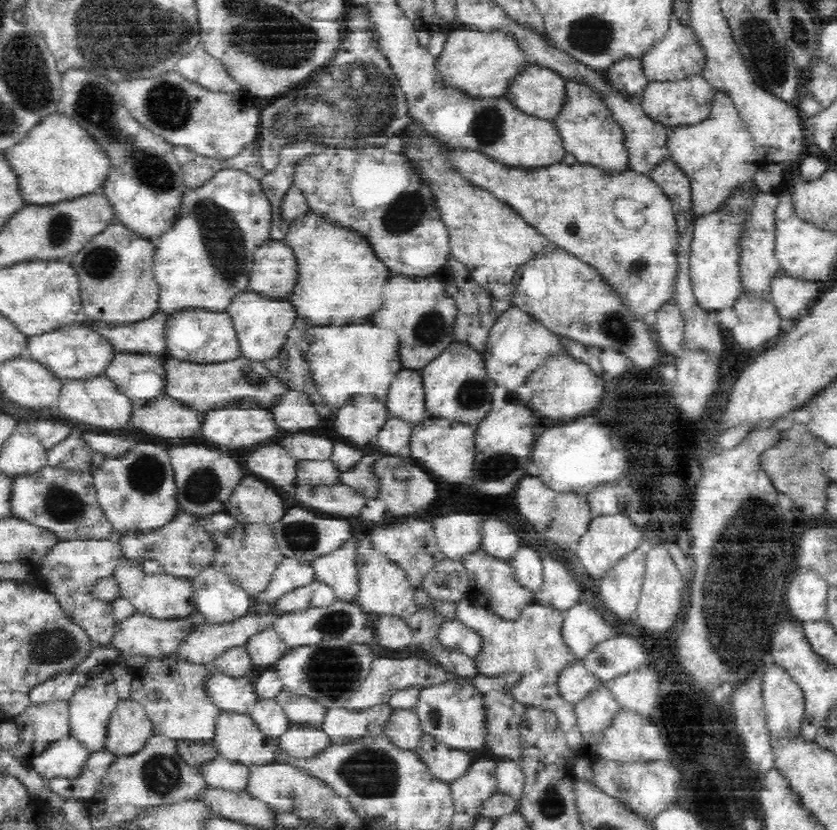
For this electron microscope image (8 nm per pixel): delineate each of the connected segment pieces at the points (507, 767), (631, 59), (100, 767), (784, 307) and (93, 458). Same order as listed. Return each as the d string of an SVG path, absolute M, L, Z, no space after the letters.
M513 760L499 761L496 766L496 793L516 799L515 808L520 807L520 798L524 793L526 777L521 765Z
M630 55L617 58L602 73L610 85L629 96L643 91L649 82L642 76L637 57Z
M105 748L90 751L80 765L77 775L73 777L56 775L46 779L47 785L62 798L86 803L92 798L96 782L114 757L115 755L110 754Z
M776 271L769 278L767 292L779 318L794 319L806 314L806 310L818 298L820 290L816 288L816 281L794 278Z
M68 436L46 450L46 465L92 474L105 457L94 452L82 438Z

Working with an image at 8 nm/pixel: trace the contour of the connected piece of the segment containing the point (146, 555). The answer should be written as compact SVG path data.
M179 509L174 514L174 518L162 526L127 533L113 532L112 541L119 546L122 556L139 562L146 559L157 560L166 573L184 579L191 579L210 565L213 559L214 549L210 533L198 524L198 516Z

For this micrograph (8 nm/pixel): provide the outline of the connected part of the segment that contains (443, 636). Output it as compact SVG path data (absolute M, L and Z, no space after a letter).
M458 619L444 622L437 628L437 640L443 648L473 657L479 649L479 636Z

